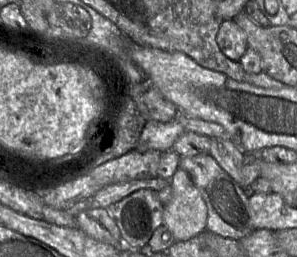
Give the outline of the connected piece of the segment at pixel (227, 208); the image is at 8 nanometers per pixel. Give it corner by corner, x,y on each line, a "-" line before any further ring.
209,154
181,157
179,168
186,171
200,191
207,207
207,231
225,238
240,240
253,229
250,219
249,197
244,189
226,173

